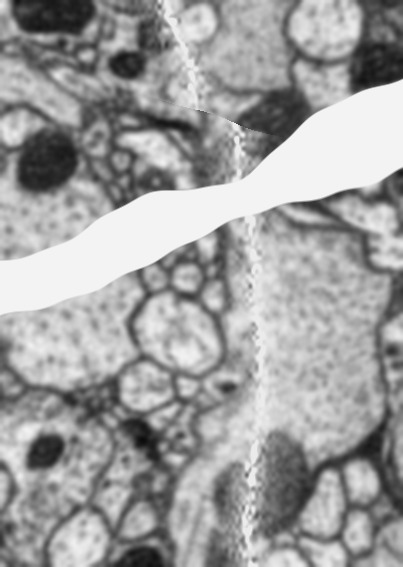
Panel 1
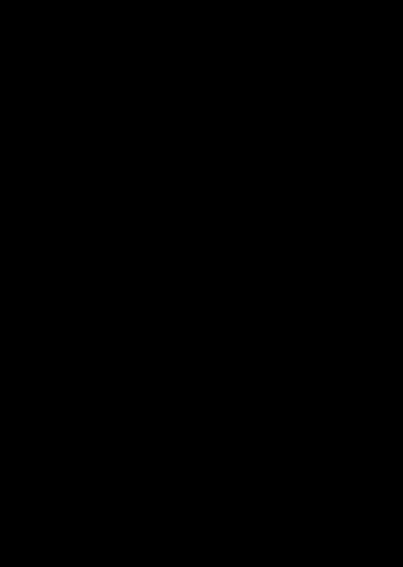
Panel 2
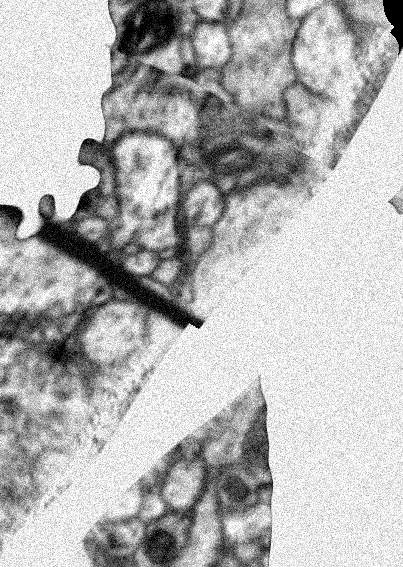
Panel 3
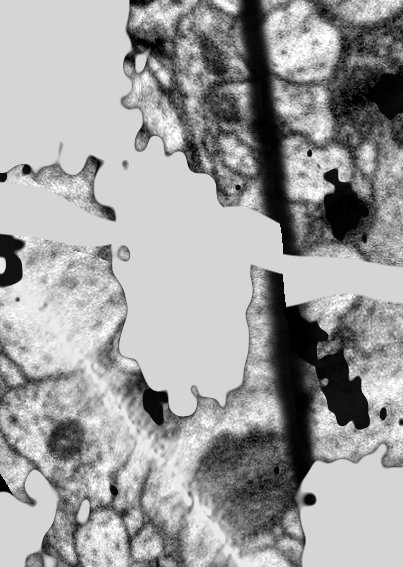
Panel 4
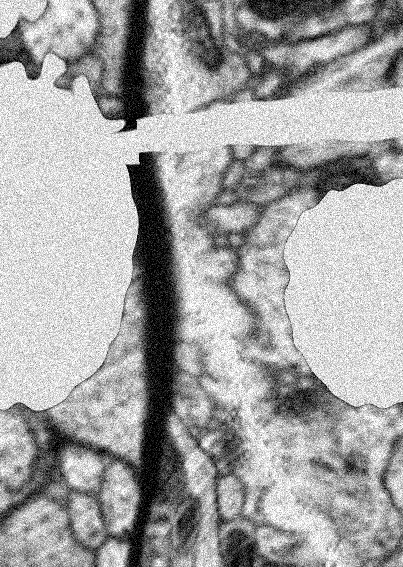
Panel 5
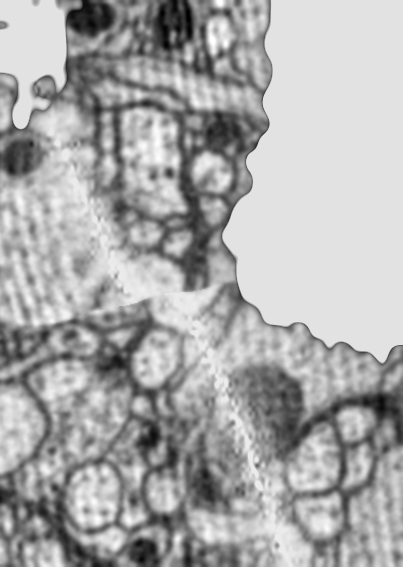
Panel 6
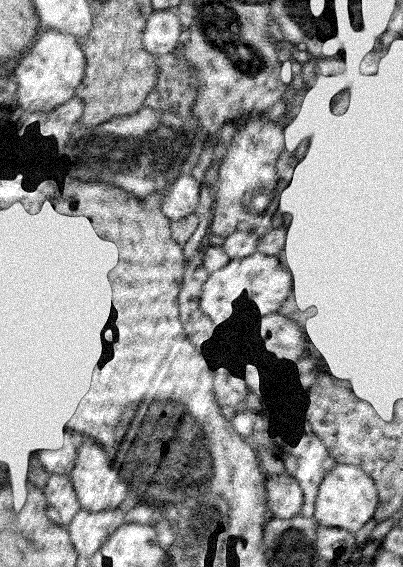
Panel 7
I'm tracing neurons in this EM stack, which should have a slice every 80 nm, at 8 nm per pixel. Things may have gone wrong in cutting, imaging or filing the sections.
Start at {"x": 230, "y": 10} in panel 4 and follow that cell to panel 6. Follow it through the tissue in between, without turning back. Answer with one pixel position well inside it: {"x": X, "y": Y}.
{"x": 219, "y": 35}

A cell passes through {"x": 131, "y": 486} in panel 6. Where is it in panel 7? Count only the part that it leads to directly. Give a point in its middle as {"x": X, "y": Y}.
{"x": 306, "y": 459}

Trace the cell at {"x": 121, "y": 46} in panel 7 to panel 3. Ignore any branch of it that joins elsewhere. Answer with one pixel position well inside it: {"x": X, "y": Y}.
{"x": 261, "y": 69}

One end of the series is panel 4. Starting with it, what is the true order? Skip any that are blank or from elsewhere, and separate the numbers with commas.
4, 1, 7, 5, 3, 6

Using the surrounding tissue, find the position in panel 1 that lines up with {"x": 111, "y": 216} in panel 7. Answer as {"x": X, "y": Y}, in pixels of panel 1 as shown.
{"x": 320, "y": 250}

